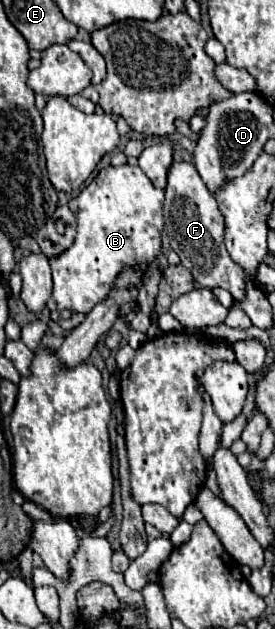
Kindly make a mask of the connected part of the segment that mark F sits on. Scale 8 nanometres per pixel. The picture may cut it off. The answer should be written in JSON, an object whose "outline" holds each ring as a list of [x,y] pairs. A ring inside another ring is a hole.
{"outline":[[[174,161],[168,171],[168,185],[166,185],[166,201],[164,201],[164,219],[166,219],[166,233],[170,239],[170,247],[178,253],[182,265],[192,273],[192,277],[202,285],[202,287],[222,287],[232,293],[234,299],[244,297],[244,271],[240,265],[236,265],[226,247],[224,247],[224,217],[216,205],[214,195],[208,191],[204,181],[200,179],[196,167],[186,161]]]}

